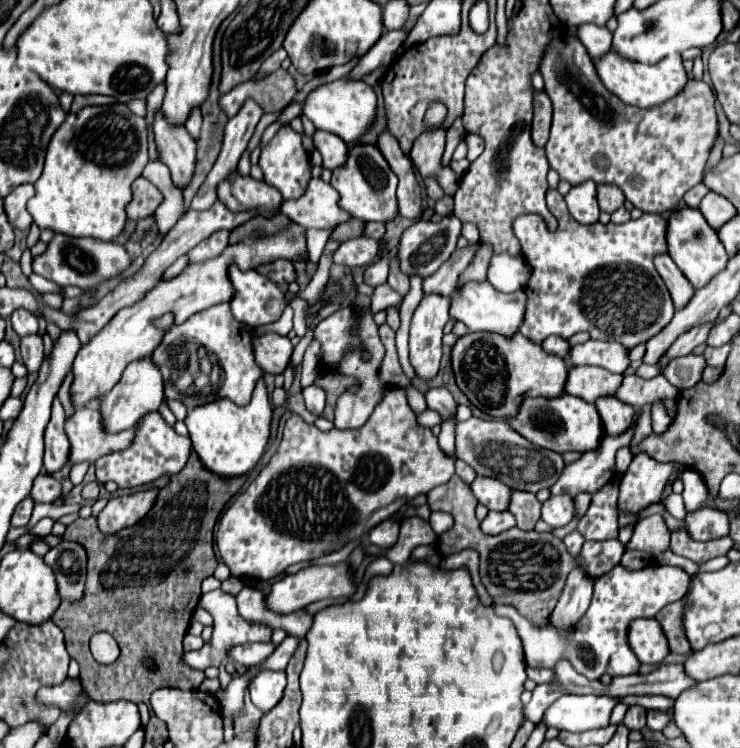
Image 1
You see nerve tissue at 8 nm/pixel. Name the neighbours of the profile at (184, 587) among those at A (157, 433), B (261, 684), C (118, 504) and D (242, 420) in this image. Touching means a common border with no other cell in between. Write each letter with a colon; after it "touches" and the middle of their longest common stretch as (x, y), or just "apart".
A: touches (182, 468)
B: apart
C: touches (126, 526)
D: touches (212, 472)

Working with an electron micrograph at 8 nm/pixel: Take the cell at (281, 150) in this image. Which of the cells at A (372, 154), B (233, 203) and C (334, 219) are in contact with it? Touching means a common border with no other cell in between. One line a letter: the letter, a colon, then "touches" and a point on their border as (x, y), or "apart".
A: apart
B: touches (274, 187)
C: touches (301, 195)

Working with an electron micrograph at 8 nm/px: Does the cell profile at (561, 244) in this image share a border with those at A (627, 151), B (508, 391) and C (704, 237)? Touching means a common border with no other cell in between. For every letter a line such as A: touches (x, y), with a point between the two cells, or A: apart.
A: touches (652, 213)
B: touches (528, 338)
C: touches (665, 237)

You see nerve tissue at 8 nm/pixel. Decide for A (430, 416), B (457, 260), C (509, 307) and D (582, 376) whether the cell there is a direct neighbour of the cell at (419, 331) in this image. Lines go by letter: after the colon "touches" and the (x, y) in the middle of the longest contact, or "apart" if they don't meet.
A: apart
B: touches (437, 294)
C: touches (449, 308)
D: apart

